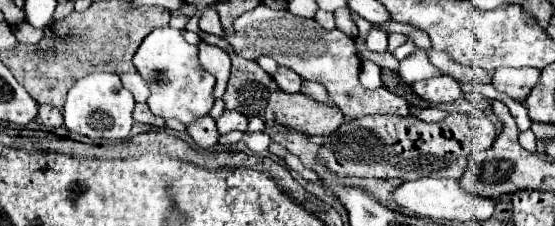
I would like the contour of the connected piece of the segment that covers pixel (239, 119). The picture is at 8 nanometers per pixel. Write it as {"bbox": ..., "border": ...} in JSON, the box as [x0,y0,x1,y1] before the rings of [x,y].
{"bbox":[216,110,248,134],"border":[[[224,110],[224,114],[216,120],[216,126],[218,126],[218,132],[220,134],[228,134],[232,130],[242,130],[246,132],[248,128],[248,118],[242,116],[240,112],[236,110]]]}

